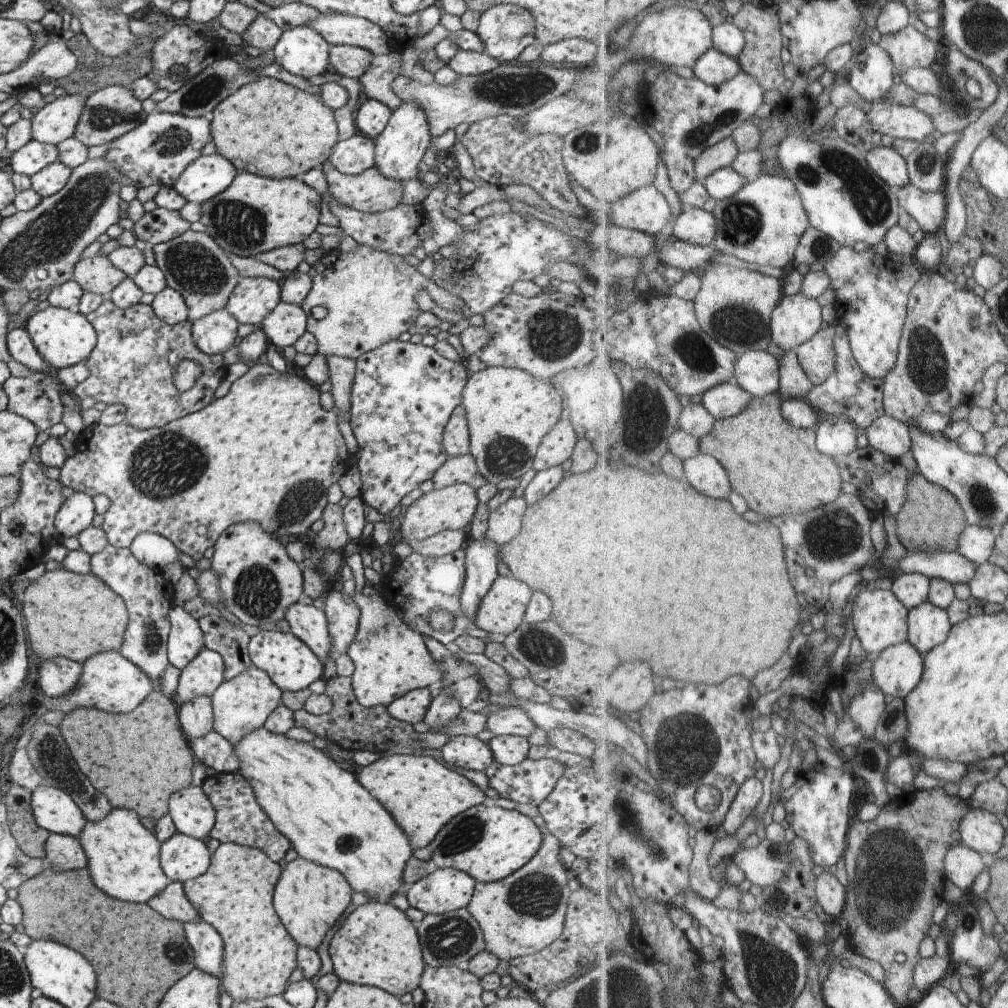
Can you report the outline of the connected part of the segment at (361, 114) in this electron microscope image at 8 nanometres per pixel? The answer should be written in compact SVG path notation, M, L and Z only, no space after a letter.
M368 98L355 112L357 131L374 140L386 128L392 110L382 102Z

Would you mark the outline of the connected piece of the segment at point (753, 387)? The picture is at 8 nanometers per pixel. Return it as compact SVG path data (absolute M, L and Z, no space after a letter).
M752 350L738 360L735 382L754 397L775 394L782 389L781 360L772 352Z

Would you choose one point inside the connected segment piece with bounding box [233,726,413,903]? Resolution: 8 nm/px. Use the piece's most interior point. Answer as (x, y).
(328, 817)

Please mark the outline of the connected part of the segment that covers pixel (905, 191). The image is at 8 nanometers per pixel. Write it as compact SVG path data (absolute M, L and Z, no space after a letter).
M910 184L900 188L899 193L902 206L922 224L927 234L937 234L947 227L950 200L946 190L926 192Z

